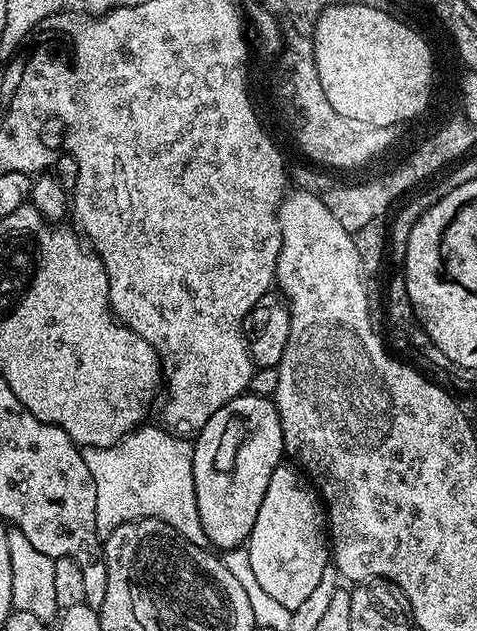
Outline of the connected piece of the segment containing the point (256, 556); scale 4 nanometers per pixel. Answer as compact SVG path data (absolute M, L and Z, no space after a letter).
M281 463L274 469L247 540L250 562L260 586L289 610L305 603L331 559L322 498L310 480L298 468L293 468L290 464Z

